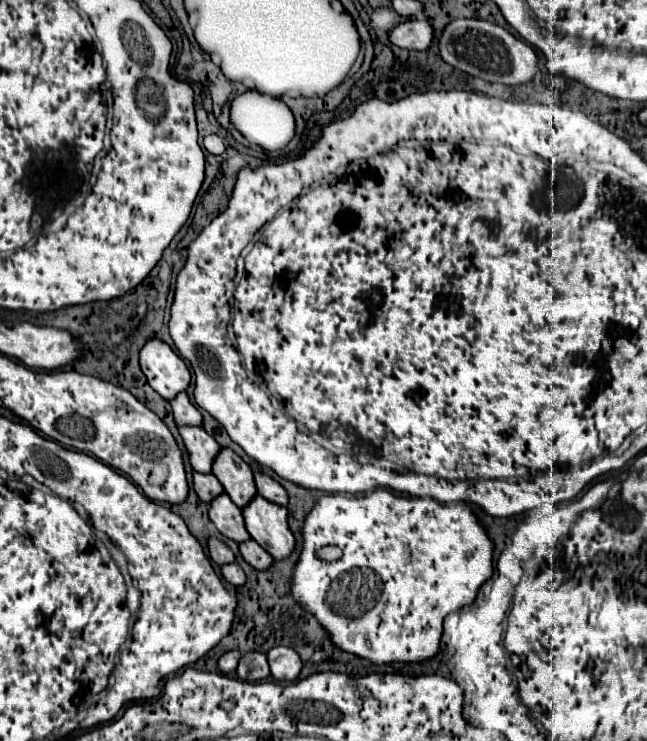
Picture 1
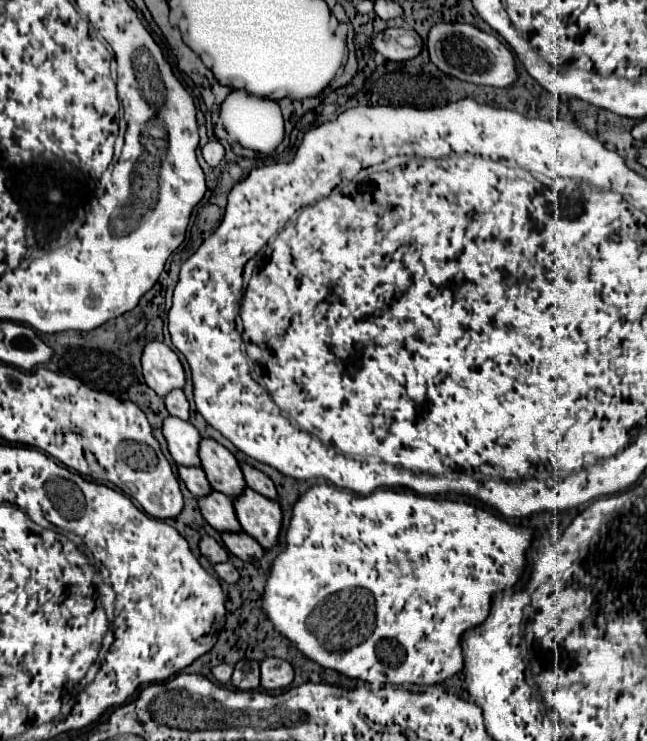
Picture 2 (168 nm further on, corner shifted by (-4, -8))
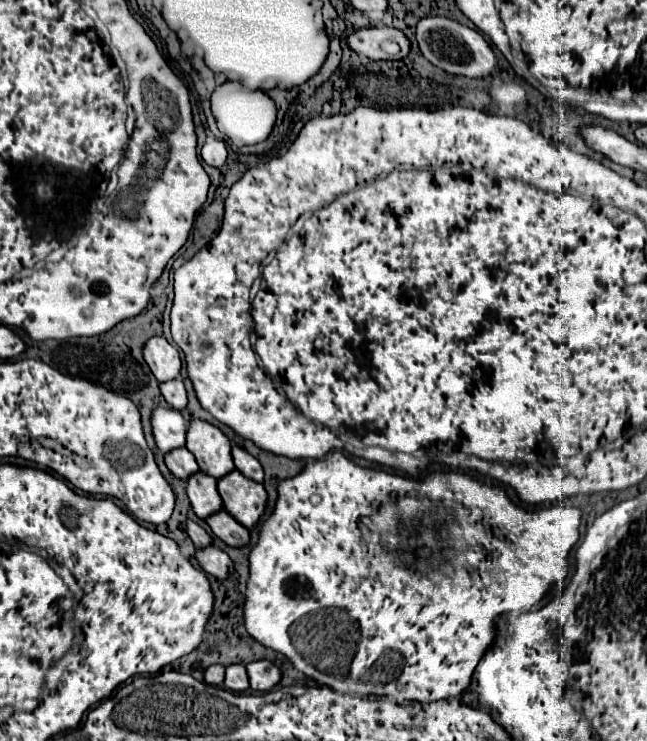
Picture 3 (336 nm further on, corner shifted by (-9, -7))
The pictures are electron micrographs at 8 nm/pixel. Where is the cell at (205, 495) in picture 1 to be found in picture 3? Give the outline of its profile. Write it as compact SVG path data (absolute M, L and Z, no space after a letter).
M185 447L167 453L165 463L171 469L171 473L179 479L189 479L193 473L199 473L197 461L193 461L193 455Z

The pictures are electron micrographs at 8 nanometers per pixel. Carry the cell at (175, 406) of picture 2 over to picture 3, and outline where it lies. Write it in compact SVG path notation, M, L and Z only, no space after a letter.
M173 379L173 381L163 383L163 385L161 385L161 393L163 393L165 401L167 401L173 409L181 411L181 409L187 407L187 391L185 391L181 379Z

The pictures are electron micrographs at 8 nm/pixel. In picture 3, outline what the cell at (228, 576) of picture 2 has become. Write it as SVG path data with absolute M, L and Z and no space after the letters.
M215 545L197 551L195 557L197 557L201 569L203 569L207 575L213 575L213 577L217 577L217 579L227 579L227 577L229 577L229 571L231 571L231 567L233 567L233 561L229 559L229 555L227 555L225 551L217 549Z

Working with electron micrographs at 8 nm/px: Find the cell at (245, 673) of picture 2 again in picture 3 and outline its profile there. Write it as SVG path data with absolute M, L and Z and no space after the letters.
M229 665L227 667L227 675L225 675L225 687L229 691L235 691L235 693L243 693L243 691L249 691L249 681L247 681L247 673L245 673L245 665Z

